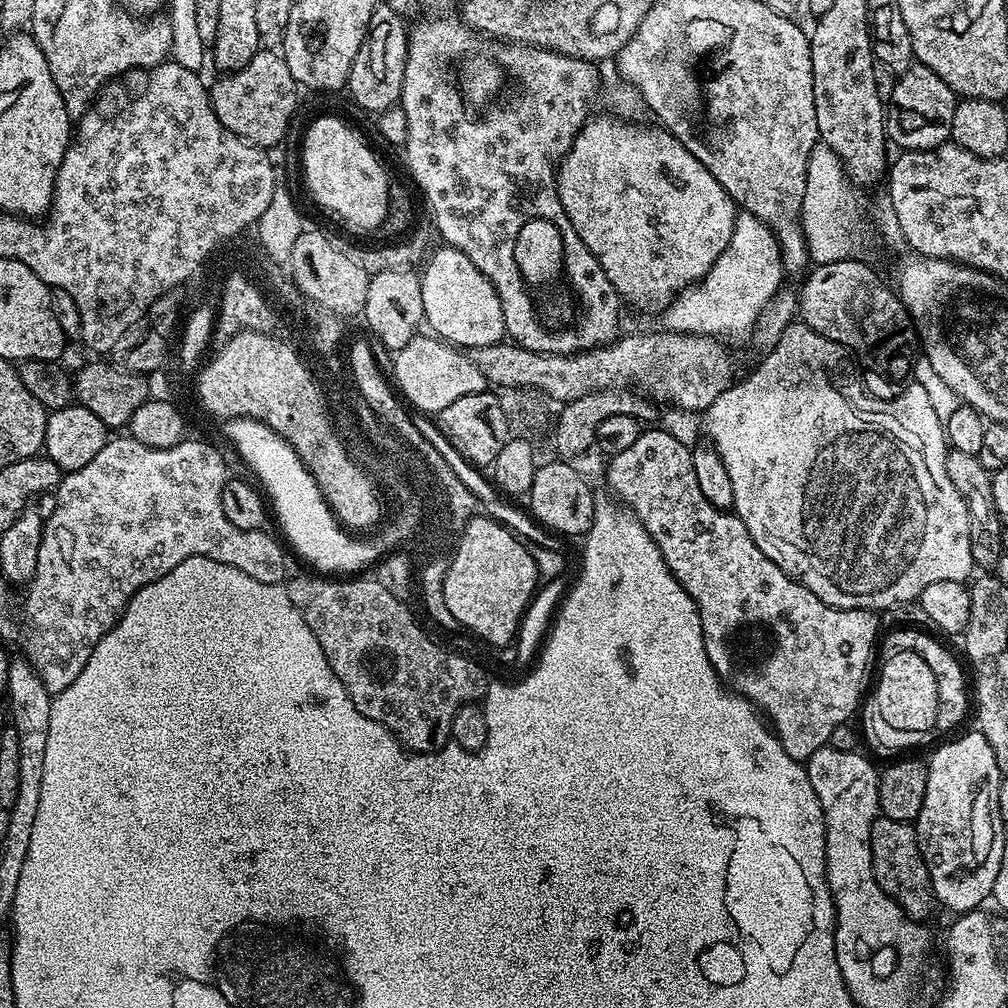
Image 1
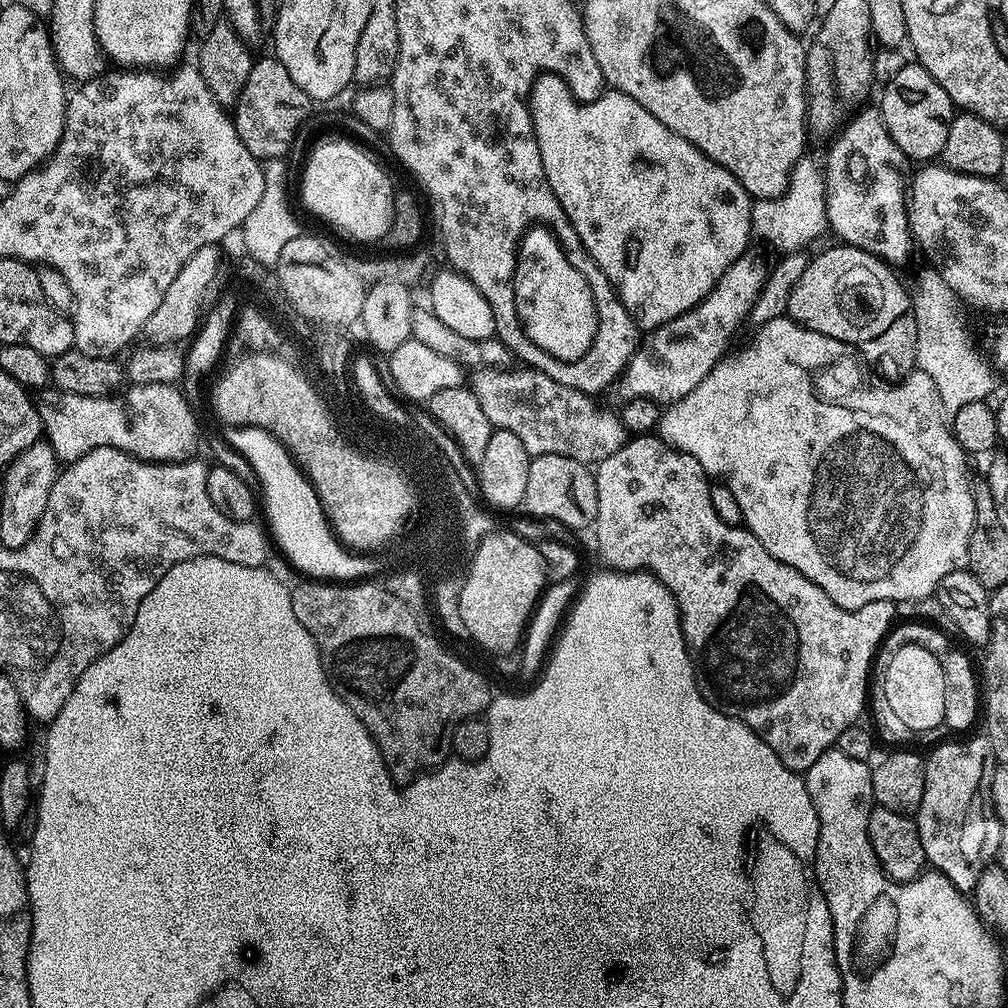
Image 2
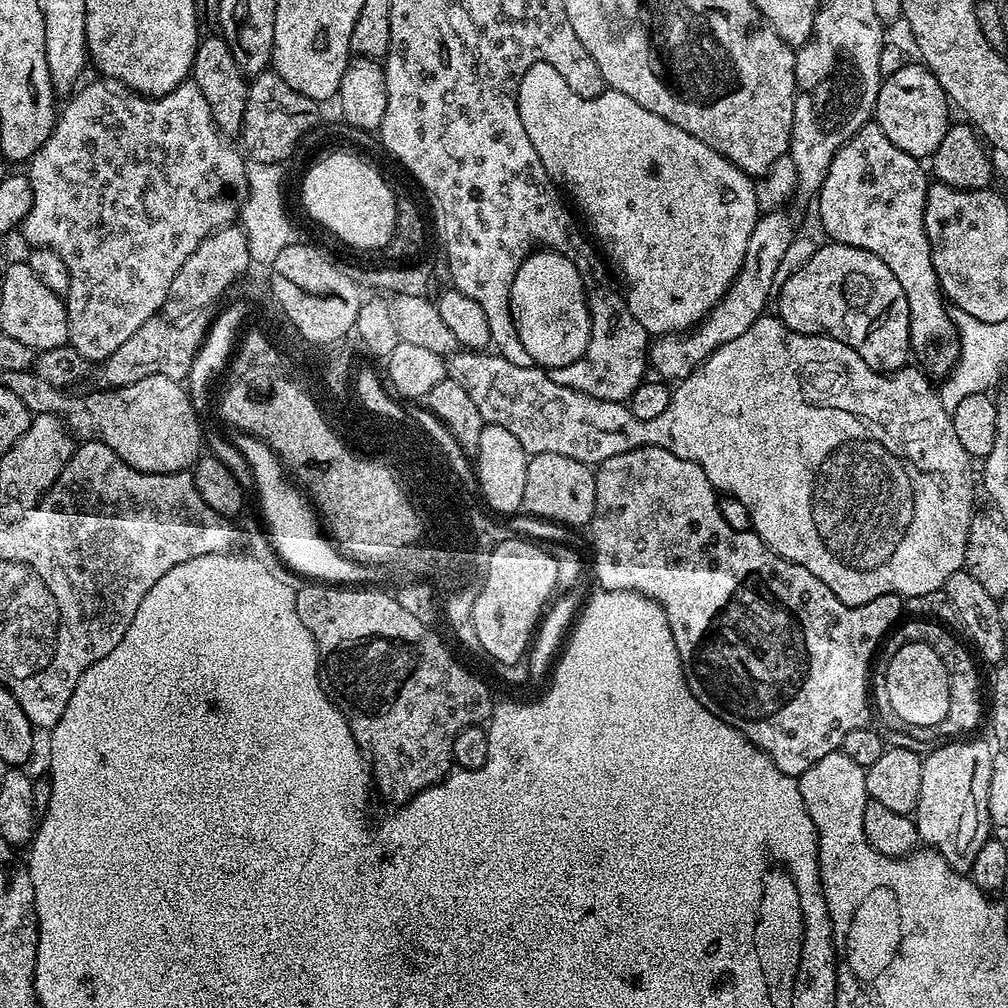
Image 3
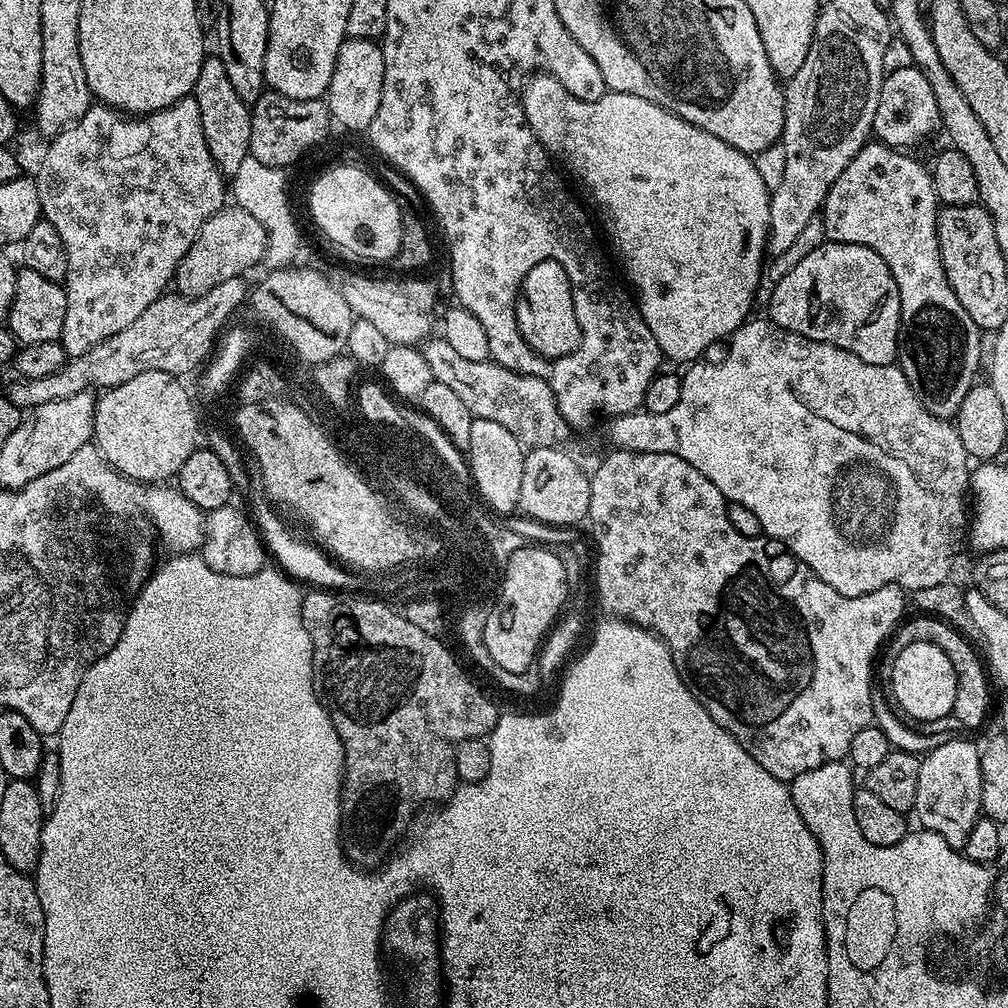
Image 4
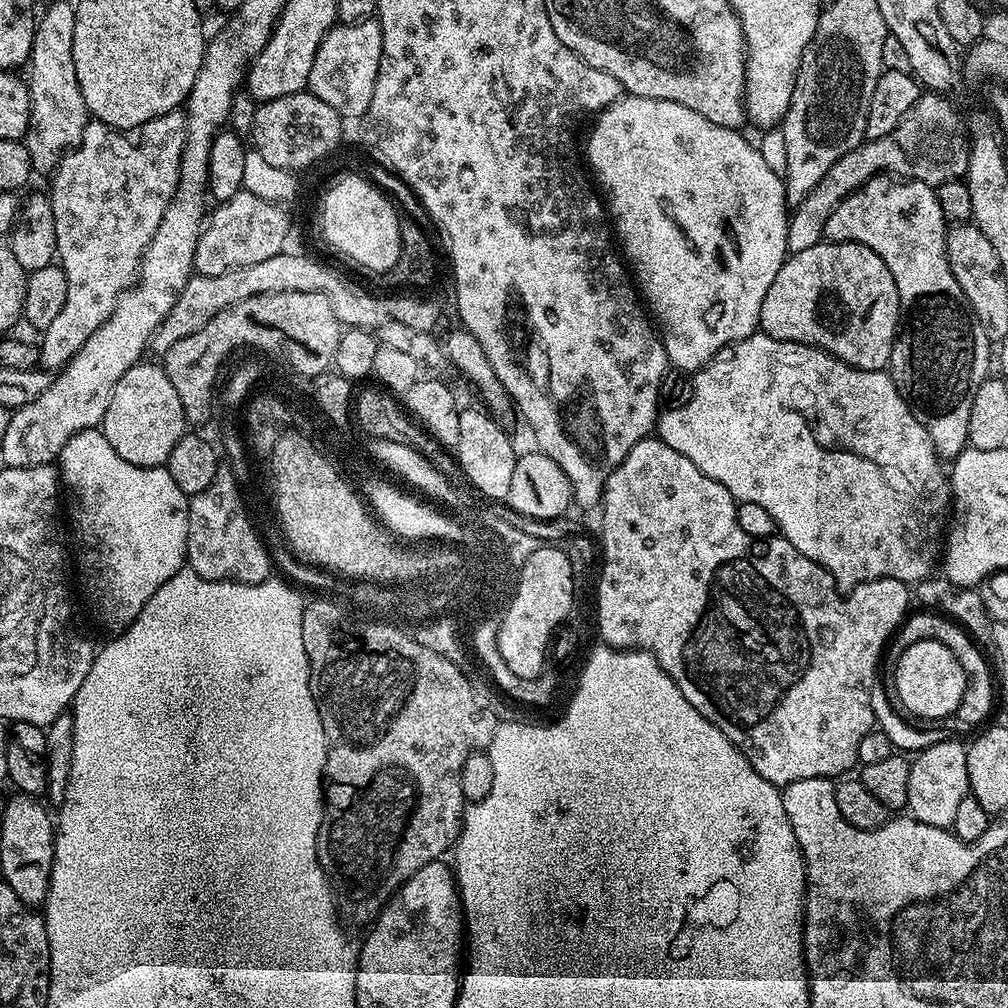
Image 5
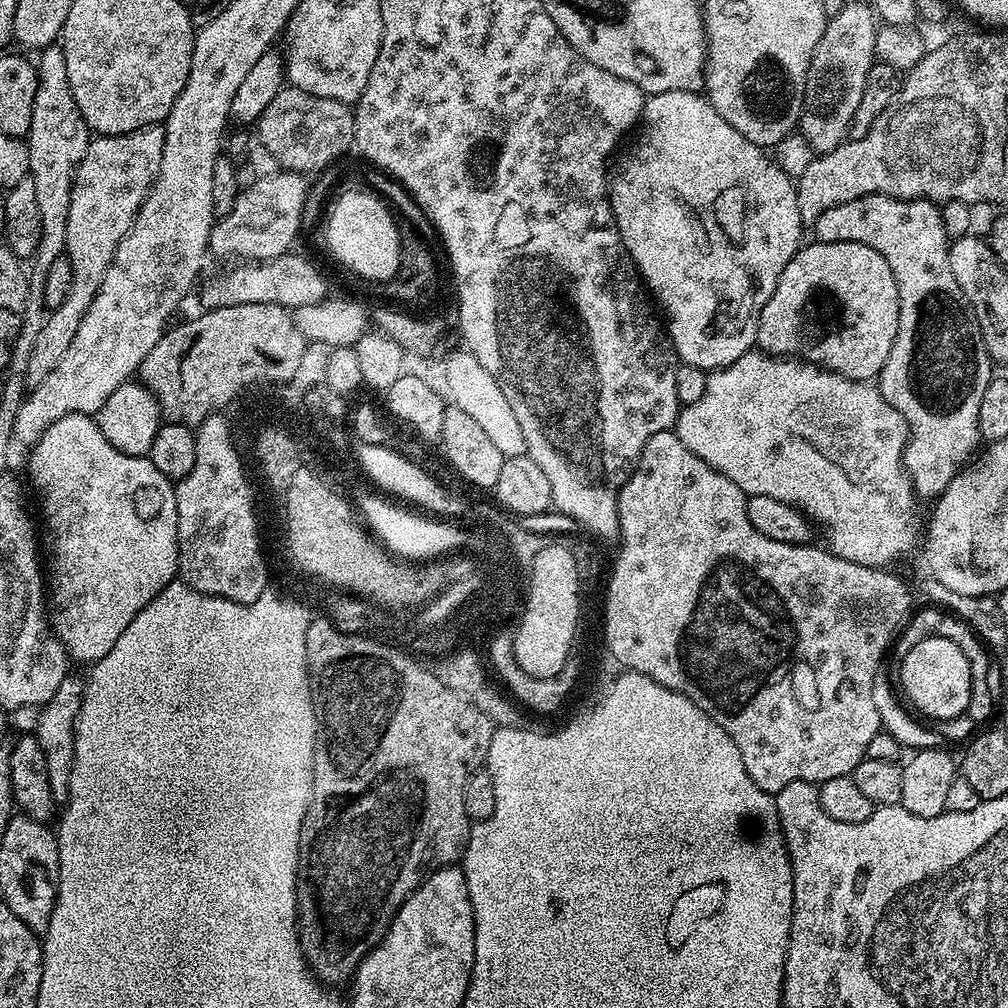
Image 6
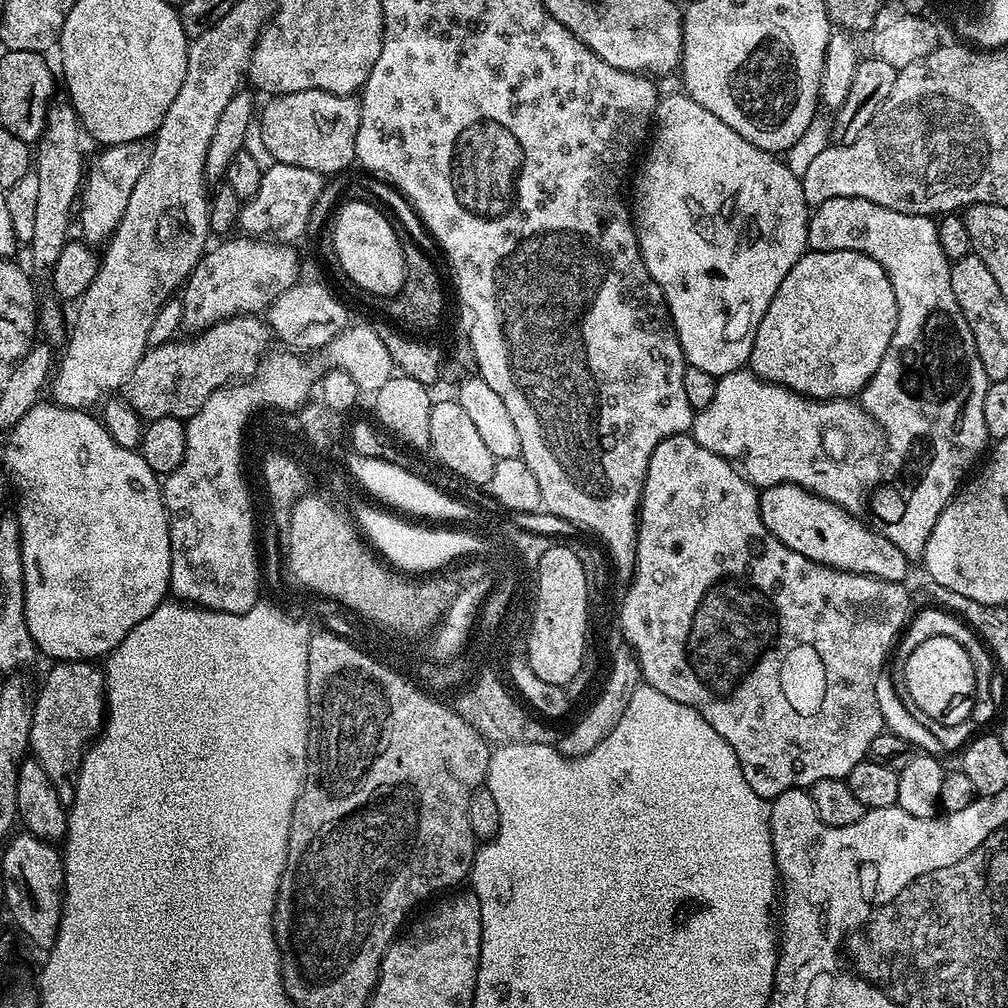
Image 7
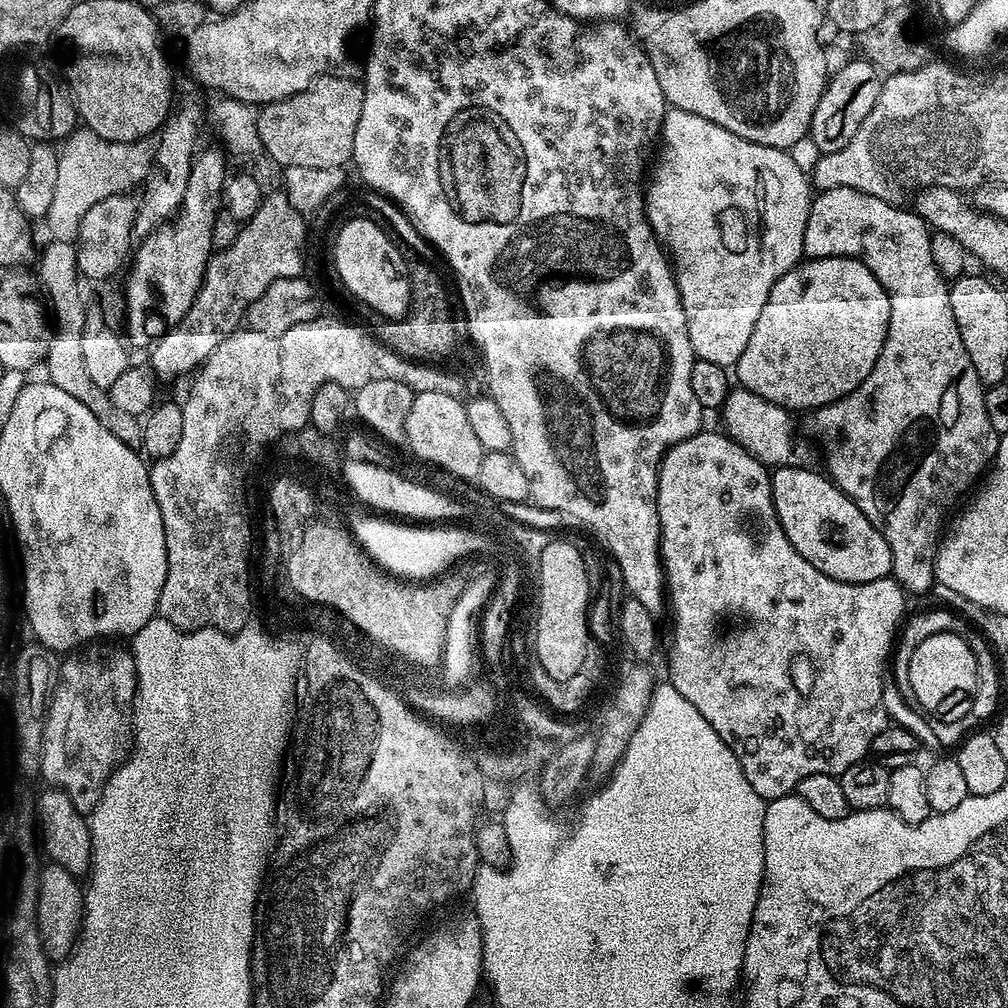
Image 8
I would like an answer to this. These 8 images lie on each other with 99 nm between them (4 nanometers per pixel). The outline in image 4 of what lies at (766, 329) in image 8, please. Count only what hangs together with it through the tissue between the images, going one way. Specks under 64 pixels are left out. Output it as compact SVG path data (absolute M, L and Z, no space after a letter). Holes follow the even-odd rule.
M825 242L816 248L790 274L771 285L772 297L768 300L767 319L807 340L822 340L835 348L846 350L862 362L891 364L900 350L900 291L894 274L882 262L874 250L857 244L833 244Z

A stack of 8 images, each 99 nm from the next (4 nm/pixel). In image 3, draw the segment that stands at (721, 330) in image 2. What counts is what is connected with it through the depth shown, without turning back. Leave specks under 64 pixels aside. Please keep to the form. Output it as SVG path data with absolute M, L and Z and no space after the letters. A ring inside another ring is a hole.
M772 210L761 215L750 234L750 242L746 242L746 258L742 258L742 266L738 270L736 280L728 287L726 295L687 334L661 336L651 341L650 368L661 381L679 382L686 379L709 356L726 346L726 342L734 342L734 338L746 334L746 330L750 330L750 326L754 326L754 322L765 315L767 308L764 307L767 306L768 299L770 304L777 287L774 273L782 263L793 238L792 220L784 210Z

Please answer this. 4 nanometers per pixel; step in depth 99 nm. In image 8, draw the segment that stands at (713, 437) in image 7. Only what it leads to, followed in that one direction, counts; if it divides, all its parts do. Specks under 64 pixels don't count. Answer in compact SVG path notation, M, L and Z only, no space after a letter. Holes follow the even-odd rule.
M736 386L729 391L722 415L723 431L764 465L788 466L793 463L792 455L796 452L796 444L792 441L793 413L789 409L779 408L774 402L766 402L766 398L758 398L758 394Z

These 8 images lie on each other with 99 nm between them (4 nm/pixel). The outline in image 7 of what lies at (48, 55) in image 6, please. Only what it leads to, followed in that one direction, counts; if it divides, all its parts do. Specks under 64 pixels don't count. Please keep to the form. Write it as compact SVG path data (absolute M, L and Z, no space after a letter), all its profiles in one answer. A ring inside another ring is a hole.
M53 103L48 110L47 126L40 137L34 154L34 170L38 174L37 219L34 238L30 245L32 262L40 270L50 270L68 243L70 212L74 210L83 183L84 161L80 136L82 129L71 103Z

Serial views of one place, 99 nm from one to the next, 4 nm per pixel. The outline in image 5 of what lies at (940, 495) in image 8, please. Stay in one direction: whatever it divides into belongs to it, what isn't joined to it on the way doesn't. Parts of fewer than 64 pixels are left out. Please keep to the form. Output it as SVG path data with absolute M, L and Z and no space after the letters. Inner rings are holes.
M891 174L870 178L856 192L851 192L832 211L824 227L825 237L833 244L861 244L886 262L886 270L894 274L900 299L900 327L892 347L890 375L897 390L910 406L910 410L926 426L930 438L941 458L955 458L964 451L968 442L970 406L978 386L989 379L988 347L990 341L982 326L966 307L964 291L958 286L950 270L946 250L946 221L942 206L938 206L935 187L921 180L900 179Z

